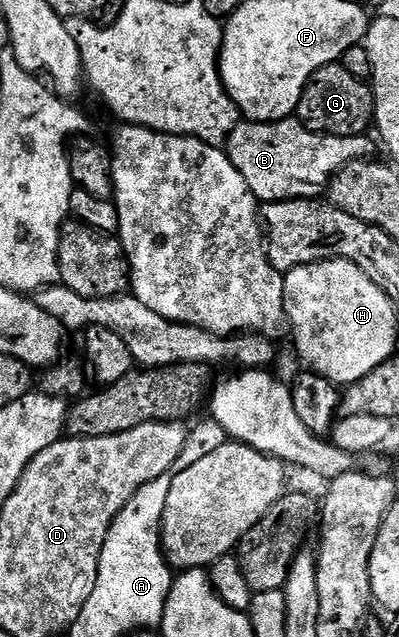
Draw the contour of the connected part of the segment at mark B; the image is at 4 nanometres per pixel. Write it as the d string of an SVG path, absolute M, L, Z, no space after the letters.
M290 117L274 123L238 122L229 135L229 160L243 173L254 197L262 204L288 199L315 199L324 196L333 178L348 163L368 160L374 153L368 134L323 135L312 131L300 119Z

